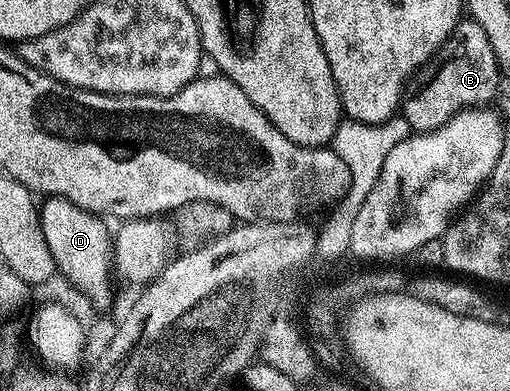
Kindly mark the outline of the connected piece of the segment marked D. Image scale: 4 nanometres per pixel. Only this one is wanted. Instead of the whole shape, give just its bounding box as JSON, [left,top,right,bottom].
[39,196,115,308]

